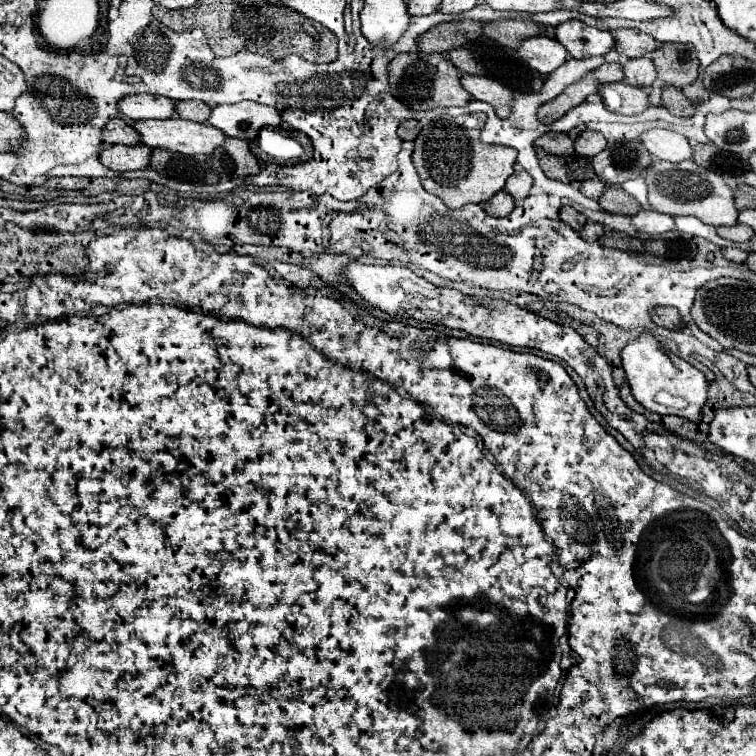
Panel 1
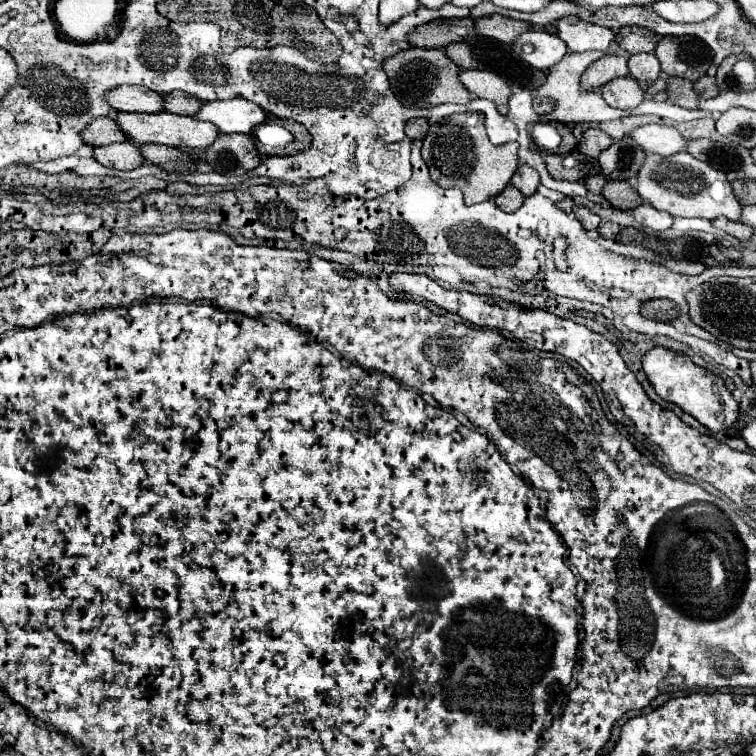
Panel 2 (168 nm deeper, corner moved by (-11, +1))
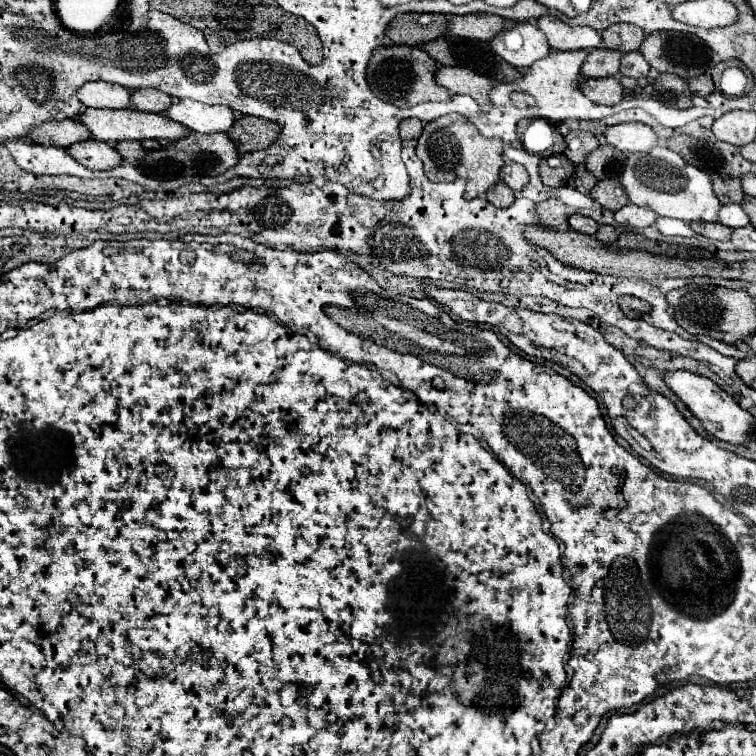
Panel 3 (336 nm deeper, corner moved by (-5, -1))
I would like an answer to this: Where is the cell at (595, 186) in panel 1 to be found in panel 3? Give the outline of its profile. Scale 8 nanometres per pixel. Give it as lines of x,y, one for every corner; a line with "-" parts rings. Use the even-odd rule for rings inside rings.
576,166
572,184
574,184
574,188
576,188
578,192
590,194
590,190
592,190
594,184
596,184
596,178
594,178
594,174
590,174
590,172
586,170
586,166

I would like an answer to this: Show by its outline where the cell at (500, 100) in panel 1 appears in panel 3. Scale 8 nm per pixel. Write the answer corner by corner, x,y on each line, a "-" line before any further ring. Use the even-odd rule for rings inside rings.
444,66
440,72
436,72
436,82
444,88
448,88
452,94
468,94
472,96
482,112
488,112
492,108
490,102
490,90
492,90
492,80
472,72
470,68
460,68
460,66

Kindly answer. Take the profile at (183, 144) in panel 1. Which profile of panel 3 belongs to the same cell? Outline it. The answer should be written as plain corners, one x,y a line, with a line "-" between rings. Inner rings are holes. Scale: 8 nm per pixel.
86,108
78,120
88,126
90,134
94,140
104,140
110,144
118,144
122,140
180,140
190,134
188,128
182,128
182,124
162,116
162,114
152,114
152,112
140,112
134,108
128,110
92,110

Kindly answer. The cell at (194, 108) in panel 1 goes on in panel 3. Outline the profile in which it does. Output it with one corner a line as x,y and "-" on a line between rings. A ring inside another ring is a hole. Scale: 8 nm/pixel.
136,90
132,92
132,106
136,110
144,110
144,112
158,112
164,114
170,106
172,106
172,96
160,92
160,90

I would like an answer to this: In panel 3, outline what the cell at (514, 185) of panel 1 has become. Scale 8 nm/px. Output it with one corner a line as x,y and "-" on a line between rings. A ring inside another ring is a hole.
506,162
500,170
500,180
504,184
508,184
512,190
522,190
526,184
528,184
528,172
522,164
516,164
516,162

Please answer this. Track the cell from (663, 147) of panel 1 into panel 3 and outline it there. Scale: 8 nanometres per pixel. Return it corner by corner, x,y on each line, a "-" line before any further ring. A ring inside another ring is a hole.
624,122
610,126
604,136
608,144
616,146
622,152
650,152
650,148
658,146
656,132
642,122

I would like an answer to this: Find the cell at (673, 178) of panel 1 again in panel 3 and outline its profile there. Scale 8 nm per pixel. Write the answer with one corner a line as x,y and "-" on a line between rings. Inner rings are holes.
654,148
648,154
628,154
626,170
622,172
622,186
636,206
648,206
658,216
678,218
678,220
708,220
716,222
722,208
720,200
714,194
712,180
706,172
686,164
682,156
670,148

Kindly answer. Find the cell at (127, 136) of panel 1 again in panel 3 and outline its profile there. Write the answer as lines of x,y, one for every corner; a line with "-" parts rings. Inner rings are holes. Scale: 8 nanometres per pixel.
62,120
62,122
50,122
50,124
42,124
42,128
38,128
38,132
34,132
32,140
36,144
52,144
52,146
62,146
68,148
72,144
78,144
82,140
90,140
90,132
88,128
78,122
78,120

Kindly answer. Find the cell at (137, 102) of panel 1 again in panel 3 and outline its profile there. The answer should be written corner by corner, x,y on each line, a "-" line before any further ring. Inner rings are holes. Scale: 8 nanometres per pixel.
90,82
78,90
78,98
88,108
130,108
132,92
124,86
110,82

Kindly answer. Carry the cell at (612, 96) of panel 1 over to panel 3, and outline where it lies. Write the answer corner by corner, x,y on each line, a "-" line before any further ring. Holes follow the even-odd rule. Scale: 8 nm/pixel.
582,78
580,88
582,88
584,96
596,104
612,106
624,98
624,88
620,86
620,82
616,78
596,78
596,80

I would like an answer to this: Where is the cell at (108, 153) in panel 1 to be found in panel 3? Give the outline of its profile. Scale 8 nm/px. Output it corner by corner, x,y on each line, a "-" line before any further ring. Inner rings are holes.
98,140
72,144
68,148
68,154
90,170
112,170
122,164
122,156
118,154
118,150
112,144

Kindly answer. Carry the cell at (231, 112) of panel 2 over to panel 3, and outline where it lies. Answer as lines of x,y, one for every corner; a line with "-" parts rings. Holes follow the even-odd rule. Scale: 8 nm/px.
174,100
174,104
166,110
166,116
174,122
184,124
192,132
202,132
202,134
228,132
236,122
232,108
210,106
194,100

